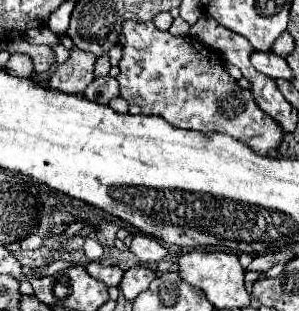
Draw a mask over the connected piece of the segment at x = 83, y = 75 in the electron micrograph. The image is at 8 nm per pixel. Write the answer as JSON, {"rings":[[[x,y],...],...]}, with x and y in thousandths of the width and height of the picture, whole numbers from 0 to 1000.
{"rings":[[[241,158],[234,190],[181,228],[174,254],[161,260],[161,280],[268,305],[314,254],[321,190],[328,183],[308,183],[308,170],[281,170],[274,158]]]}

